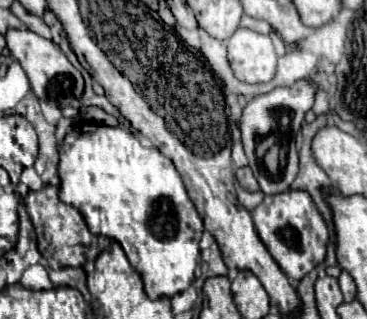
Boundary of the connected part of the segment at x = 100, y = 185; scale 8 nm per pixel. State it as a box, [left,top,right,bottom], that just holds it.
[60,123,202,299]

